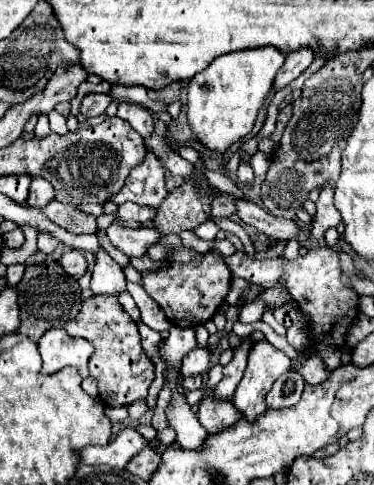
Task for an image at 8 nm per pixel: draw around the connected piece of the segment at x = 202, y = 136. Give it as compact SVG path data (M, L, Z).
M262 47L256 51L238 51L236 55L220 55L200 75L194 75L188 83L186 119L194 137L212 153L224 155L228 147L244 139L264 105L266 95L272 89L274 75L282 67L286 55L276 47Z

